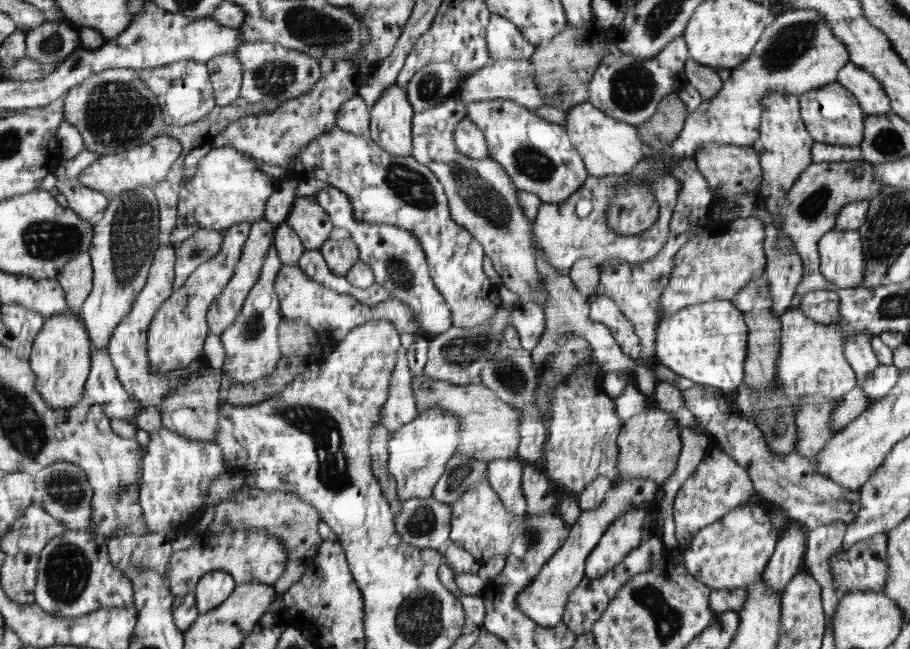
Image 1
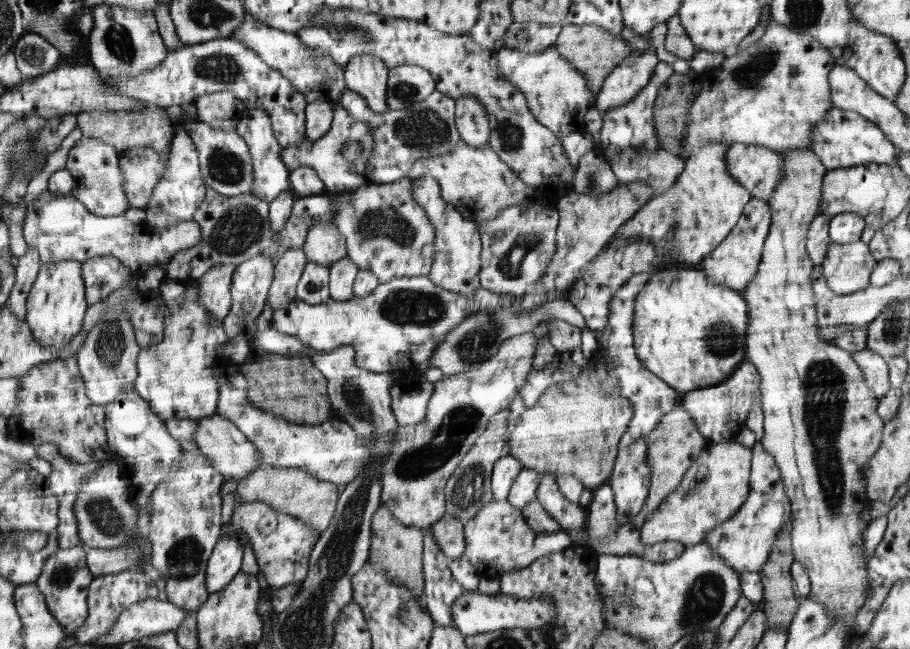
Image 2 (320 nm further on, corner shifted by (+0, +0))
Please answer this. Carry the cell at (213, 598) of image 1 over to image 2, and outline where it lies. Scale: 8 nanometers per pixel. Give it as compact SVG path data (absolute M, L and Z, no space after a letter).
M219 538L207 564L207 588L210 593L222 591L242 568L244 545L240 539Z

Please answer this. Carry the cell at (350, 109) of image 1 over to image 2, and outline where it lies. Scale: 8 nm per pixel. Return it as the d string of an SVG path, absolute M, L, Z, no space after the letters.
M347 90L341 96L339 104L342 105L352 118L368 123L373 132L373 151L368 154L367 173L376 183L386 184L410 176L411 168L419 159L430 159L434 156L442 156L454 150L458 143L462 142L458 126L455 124L455 100L445 93L435 91L424 102L408 106L402 110L388 110L382 114L374 112L367 104L367 100L360 93Z

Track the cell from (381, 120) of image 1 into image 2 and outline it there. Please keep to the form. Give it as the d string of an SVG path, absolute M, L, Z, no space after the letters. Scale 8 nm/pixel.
M355 55L344 72L347 89L360 93L374 112L382 114L390 110L387 106L390 70L376 55Z

